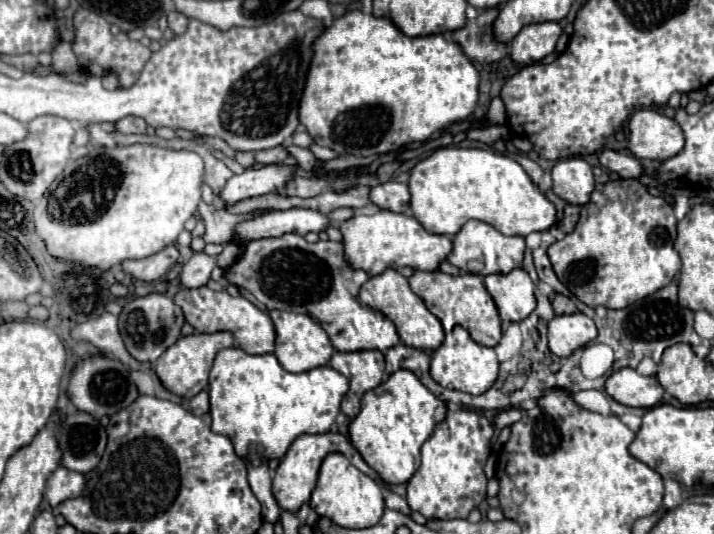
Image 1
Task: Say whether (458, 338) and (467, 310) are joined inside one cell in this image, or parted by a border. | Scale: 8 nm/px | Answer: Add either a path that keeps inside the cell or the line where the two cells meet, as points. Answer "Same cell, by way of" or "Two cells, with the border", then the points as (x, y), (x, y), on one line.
Two cells, with the border (457, 325), (463, 326), (465, 329), (467, 329), (469, 335), (471, 335), (471, 339), (479, 343), (479, 345), (486, 345), (487, 347), (495, 348)

